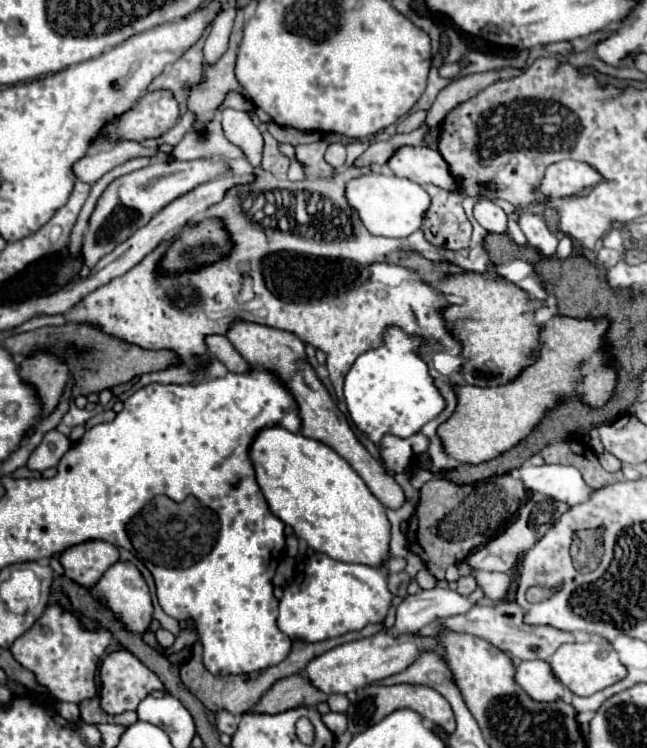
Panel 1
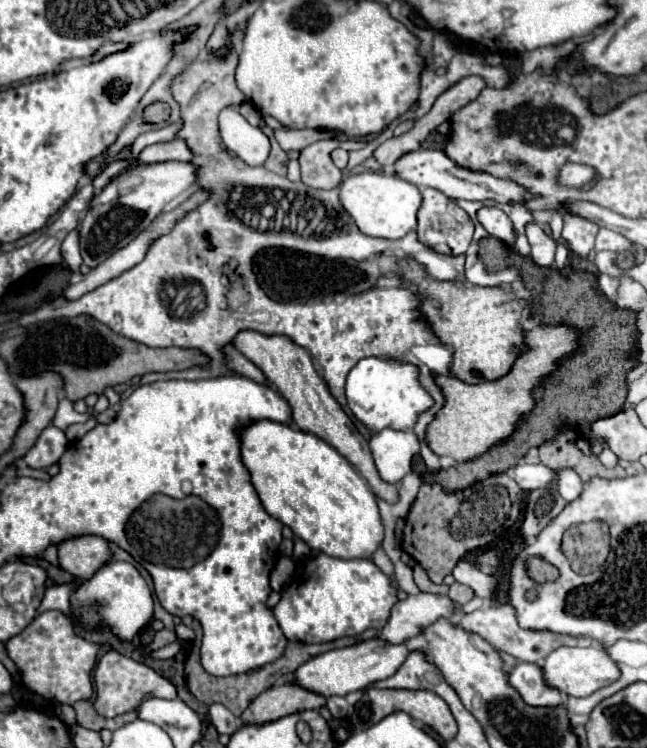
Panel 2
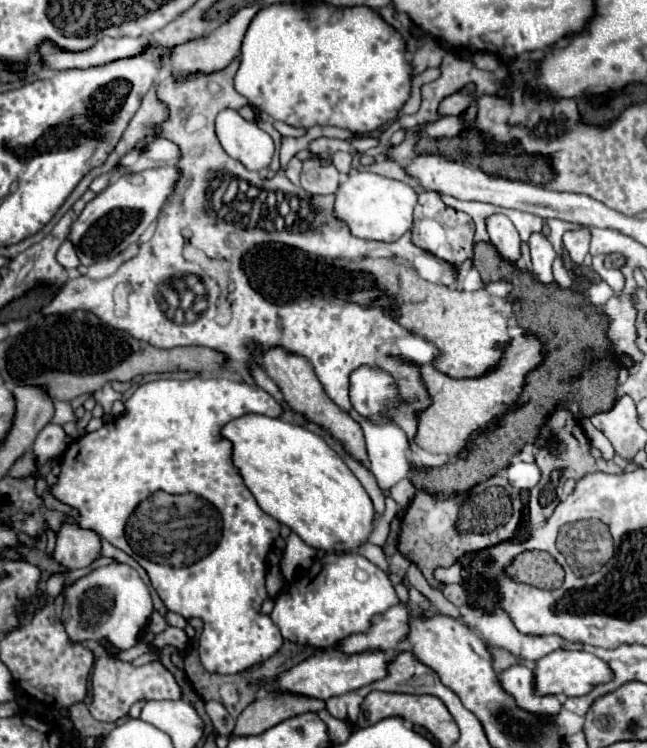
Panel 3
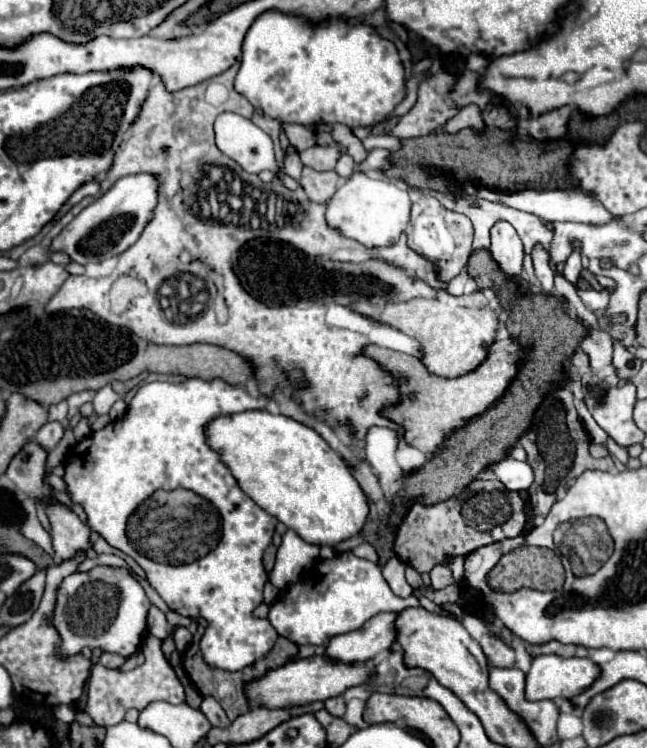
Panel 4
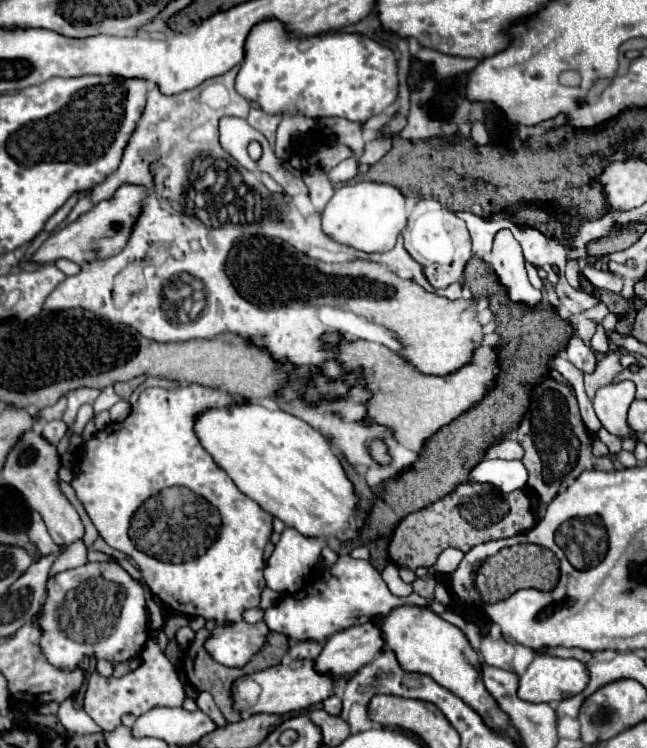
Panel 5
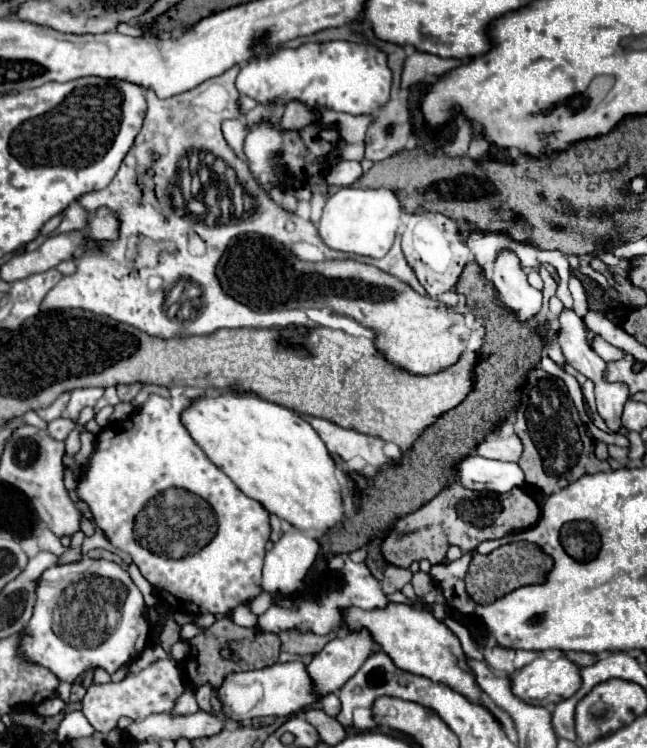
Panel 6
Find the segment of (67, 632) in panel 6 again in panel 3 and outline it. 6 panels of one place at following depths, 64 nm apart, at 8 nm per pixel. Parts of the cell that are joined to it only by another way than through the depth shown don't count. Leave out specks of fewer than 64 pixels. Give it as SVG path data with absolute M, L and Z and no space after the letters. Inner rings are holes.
M114 562L114 564L108 564L108 566L100 566L100 568L92 570L88 576L80 578L74 586L66 588L64 596L66 596L66 602L64 602L64 608L62 608L62 620L64 620L66 632L68 632L72 642L84 642L88 638L92 638L92 640L108 640L116 648L128 650L138 642L138 634L142 632L142 628L148 622L148 616L152 614L150 590L142 582L138 572L134 568L130 568L128 564Z

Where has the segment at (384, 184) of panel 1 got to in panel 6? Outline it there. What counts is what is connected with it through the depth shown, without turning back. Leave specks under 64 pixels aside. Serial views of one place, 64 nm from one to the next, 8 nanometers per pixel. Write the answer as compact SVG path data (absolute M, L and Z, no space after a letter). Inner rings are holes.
M340 188L324 206L322 218L318 222L318 232L322 240L334 248L344 252L354 252L360 256L382 258L392 248L396 230L400 226L402 206L398 196L388 188Z

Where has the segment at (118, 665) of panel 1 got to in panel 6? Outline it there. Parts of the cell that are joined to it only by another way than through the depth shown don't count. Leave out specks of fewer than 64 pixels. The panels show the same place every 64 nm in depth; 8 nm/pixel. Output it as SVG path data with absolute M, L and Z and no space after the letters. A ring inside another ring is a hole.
M164 658L164 660L152 662L148 668L140 670L134 676L126 676L122 682L108 682L108 684L92 682L86 690L86 696L82 698L82 704L84 704L82 712L98 732L110 732L116 728L120 716L140 720L156 712L170 712L176 700L182 696L182 692L184 692L184 686L174 660Z

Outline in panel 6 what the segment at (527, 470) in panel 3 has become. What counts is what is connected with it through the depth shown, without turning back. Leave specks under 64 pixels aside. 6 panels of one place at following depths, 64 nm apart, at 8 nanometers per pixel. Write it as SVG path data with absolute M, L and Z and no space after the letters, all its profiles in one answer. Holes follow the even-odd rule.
M470 454L458 464L458 480L472 490L492 490L502 494L524 486L524 472L518 462L500 462Z

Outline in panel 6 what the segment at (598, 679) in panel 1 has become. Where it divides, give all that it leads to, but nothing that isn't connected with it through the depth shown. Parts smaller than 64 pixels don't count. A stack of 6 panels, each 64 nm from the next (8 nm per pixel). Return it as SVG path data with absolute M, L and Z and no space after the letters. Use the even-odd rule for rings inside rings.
M558 650L541 652L534 662L530 662L528 666L524 666L520 670L520 674L516 674L512 678L512 692L520 700L524 700L524 702L528 702L528 704L540 704L540 706L546 706L546 704L552 704L552 702L554 704L562 702L562 700L574 696L580 686L582 686L580 668Z

